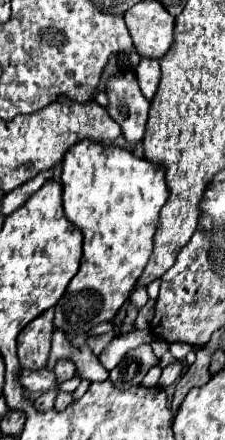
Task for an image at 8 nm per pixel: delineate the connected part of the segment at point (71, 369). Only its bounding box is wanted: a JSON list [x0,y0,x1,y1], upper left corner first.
[53,359,75,383]

